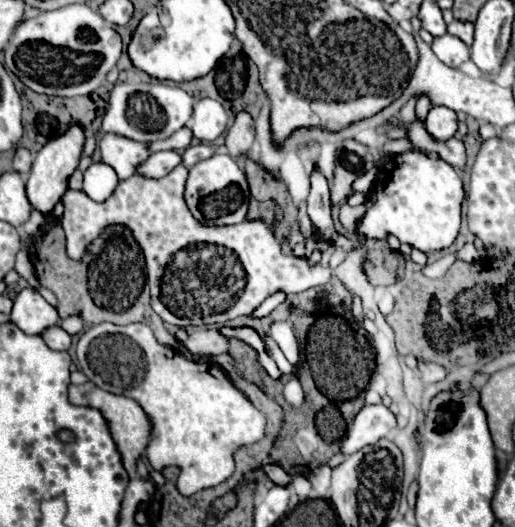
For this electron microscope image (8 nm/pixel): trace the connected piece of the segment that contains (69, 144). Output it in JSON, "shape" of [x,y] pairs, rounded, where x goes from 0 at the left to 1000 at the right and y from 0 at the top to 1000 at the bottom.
{"shape":[[[138,231],[122,254],[99,262],[72,288],[64,319],[56,326],[56,342],[52,342],[52,372],[56,372],[56,383],[64,387],[64,395],[72,395],[83,406],[95,406],[103,398],[103,391],[118,380],[118,372],[130,364],[134,330],[142,330],[153,315],[153,304],[161,292],[161,273],[165,273],[161,239],[150,231]]]}

